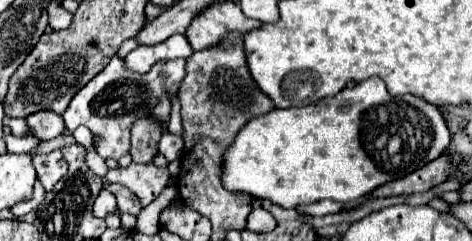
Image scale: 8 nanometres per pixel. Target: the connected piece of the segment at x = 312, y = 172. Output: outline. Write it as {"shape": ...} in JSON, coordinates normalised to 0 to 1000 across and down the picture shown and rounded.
{"shape":[[[780,324],[775,340],[763,340],[750,365],[729,365],[712,398],[686,407],[669,432],[606,456],[585,448],[581,465],[534,490],[479,622],[470,763],[479,788],[513,788],[538,822],[568,822],[597,863],[627,863],[691,822],[746,838],[792,797],[792,780],[839,747],[839,722],[869,722],[924,664],[949,598],[953,548],[919,432],[890,415],[890,398],[877,390],[831,398],[809,332]]]}

